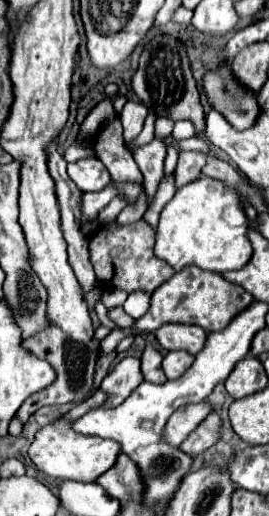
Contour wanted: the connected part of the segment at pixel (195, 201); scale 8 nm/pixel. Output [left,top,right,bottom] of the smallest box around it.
[153,177,253,273]

